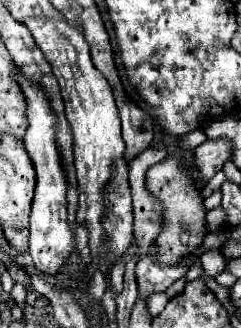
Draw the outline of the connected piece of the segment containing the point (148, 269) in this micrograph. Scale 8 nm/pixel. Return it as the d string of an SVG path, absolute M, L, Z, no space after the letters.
M149 247L149 255L145 255L135 269L135 279L137 279L137 287L139 287L139 297L147 299L151 293L163 293L171 283L175 283L183 273L187 273L191 259L187 257L183 259L179 265L157 265L155 259L151 257L153 247Z

